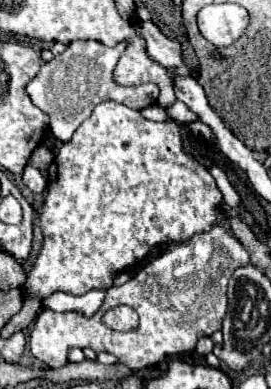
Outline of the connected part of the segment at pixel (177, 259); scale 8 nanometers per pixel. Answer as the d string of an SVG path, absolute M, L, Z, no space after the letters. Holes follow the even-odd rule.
M216 223L212 229L196 233L188 241L176 243L158 259L144 265L128 283L108 287L102 307L92 317L84 317L76 311L56 313L44 309L30 333L30 351L48 367L62 367L68 361L70 347L108 351L134 371L142 367L158 367L168 361L168 357L194 351L200 337L212 335L222 327L228 303L228 279L236 267L246 265L248 261L248 251L240 245L240 241L236 241L232 229L224 223ZM118 305L128 305L138 313L140 325L136 329L114 331L104 325L102 315Z

